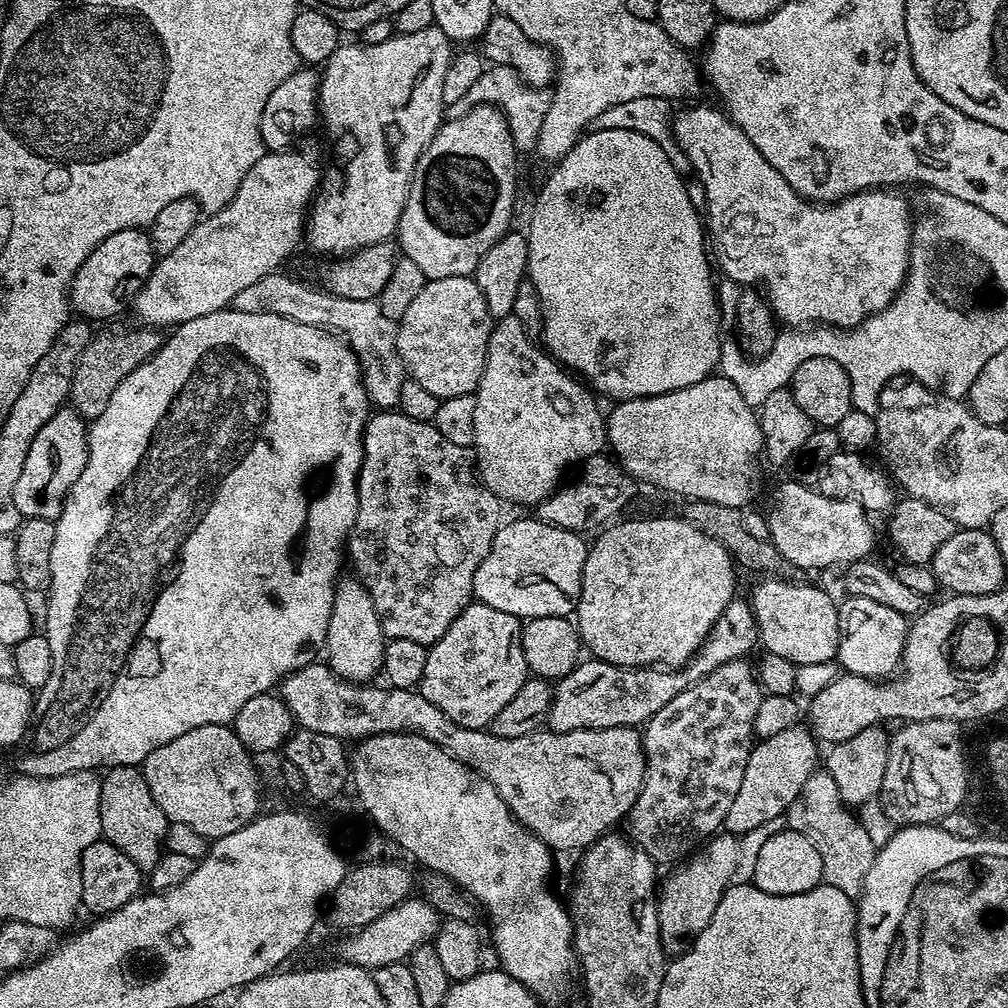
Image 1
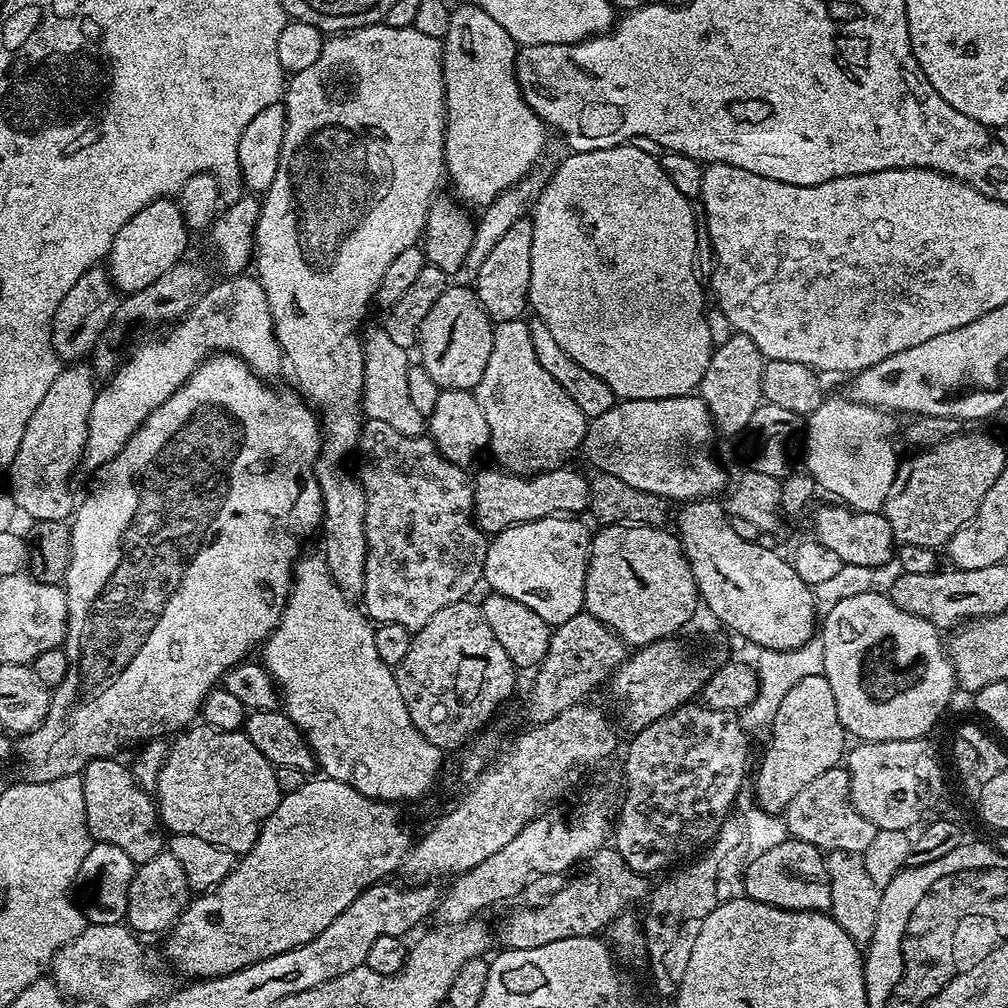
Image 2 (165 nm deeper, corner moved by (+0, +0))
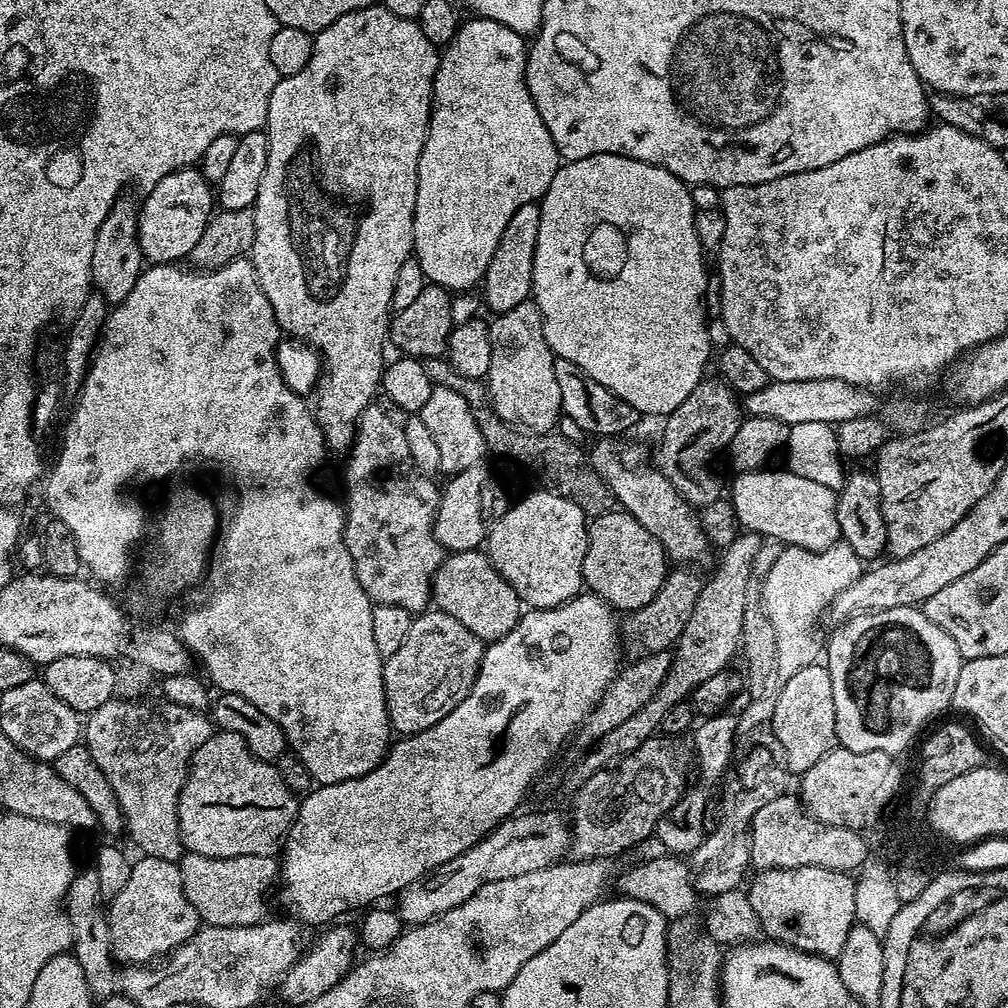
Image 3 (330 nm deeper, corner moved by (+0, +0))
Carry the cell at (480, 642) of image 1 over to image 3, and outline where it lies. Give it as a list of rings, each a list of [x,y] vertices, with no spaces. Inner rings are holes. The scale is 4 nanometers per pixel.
[[[425,610],[415,617],[406,642],[384,660],[384,697],[393,733],[413,736],[426,730],[470,694],[480,672],[485,641],[480,640],[449,612]]]

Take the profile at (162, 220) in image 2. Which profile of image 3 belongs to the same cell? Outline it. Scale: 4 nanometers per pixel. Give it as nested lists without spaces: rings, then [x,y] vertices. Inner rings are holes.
[[[189,166],[187,168],[179,168],[177,172],[166,174],[166,178],[162,178],[154,185],[153,188],[147,189],[148,196],[138,208],[136,221],[138,222],[138,234],[136,237],[140,239],[140,249],[144,255],[145,261],[149,265],[153,264],[175,264],[191,257],[194,246],[198,246],[198,238],[202,238],[202,230],[206,230],[208,221],[214,215],[214,188],[204,177],[199,167]]]

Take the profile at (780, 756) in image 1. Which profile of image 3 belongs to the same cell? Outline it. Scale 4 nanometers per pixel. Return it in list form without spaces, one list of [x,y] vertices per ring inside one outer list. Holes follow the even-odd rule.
[[[817,662],[798,670],[783,686],[774,706],[770,721],[771,735],[782,746],[784,762],[792,774],[802,774],[837,747],[836,723],[834,722],[834,686],[823,663]]]

